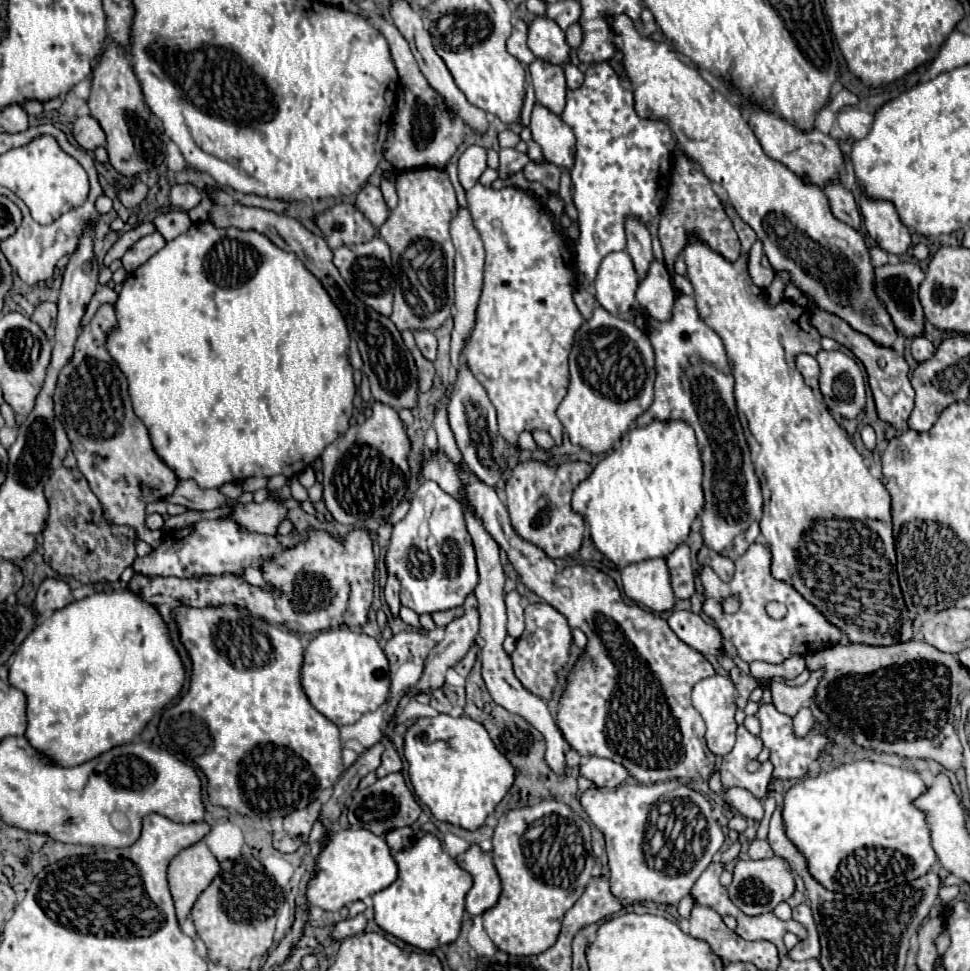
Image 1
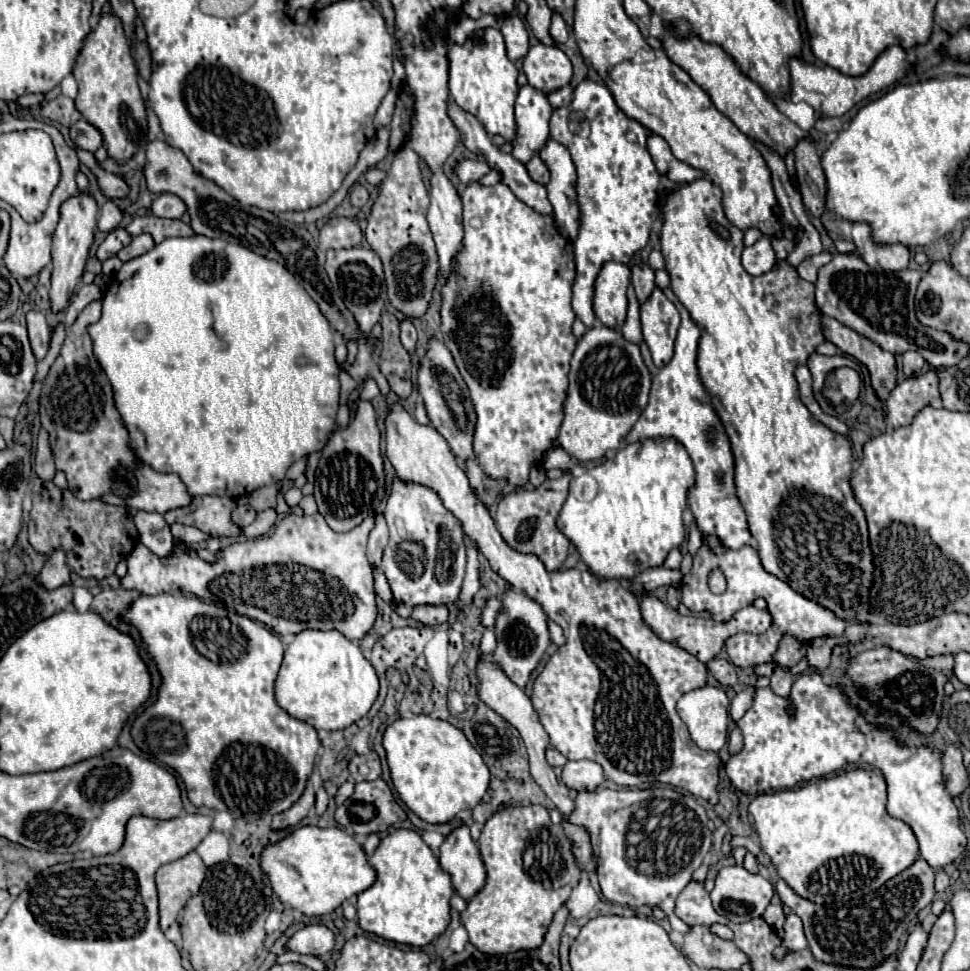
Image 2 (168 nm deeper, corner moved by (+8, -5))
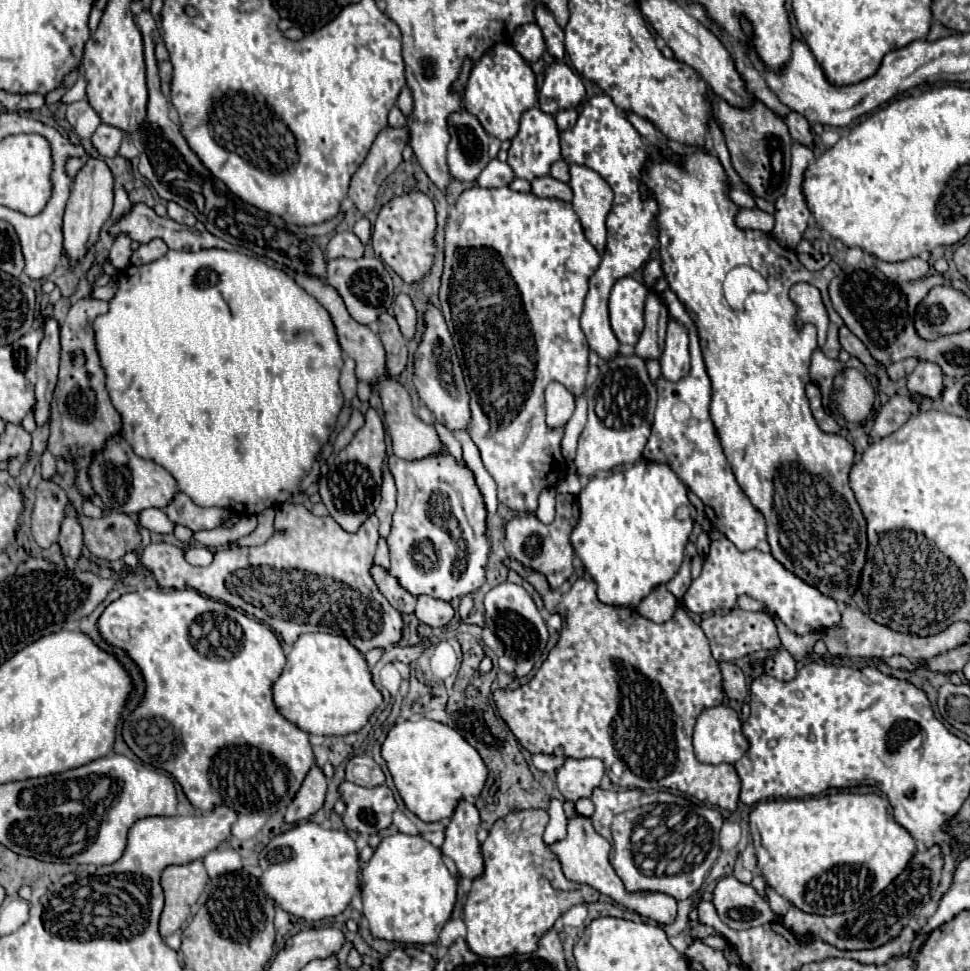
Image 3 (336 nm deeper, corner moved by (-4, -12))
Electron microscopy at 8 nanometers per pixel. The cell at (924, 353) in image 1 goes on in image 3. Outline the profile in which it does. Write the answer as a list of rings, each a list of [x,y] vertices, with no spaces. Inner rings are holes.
[[[921,360],[911,374],[907,374],[907,390],[913,398],[937,400],[943,392],[943,372],[939,364]]]

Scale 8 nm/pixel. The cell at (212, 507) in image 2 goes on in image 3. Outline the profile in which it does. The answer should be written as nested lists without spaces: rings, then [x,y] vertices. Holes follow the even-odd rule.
[[[177,492],[171,504],[167,504],[165,514],[169,516],[171,522],[183,524],[189,530],[209,530],[209,528],[221,526],[223,518],[231,512],[223,508],[197,506],[189,496],[185,496],[183,492]]]

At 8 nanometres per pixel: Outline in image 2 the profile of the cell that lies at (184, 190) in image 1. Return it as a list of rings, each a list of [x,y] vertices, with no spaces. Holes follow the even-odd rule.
[[[161,193],[161,195],[153,201],[151,211],[153,211],[153,215],[157,215],[157,217],[179,219],[179,217],[187,211],[187,207],[185,207],[185,203],[183,203],[177,195],[173,195],[173,193]]]

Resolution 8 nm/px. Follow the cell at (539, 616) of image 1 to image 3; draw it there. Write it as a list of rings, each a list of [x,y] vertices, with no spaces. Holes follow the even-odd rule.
[[[503,582],[493,586],[485,594],[483,604],[485,604],[485,626],[481,634],[483,644],[497,654],[497,662],[503,672],[511,676],[529,674],[543,660],[543,650],[549,638],[545,620],[537,610],[533,598],[527,594],[523,586]]]

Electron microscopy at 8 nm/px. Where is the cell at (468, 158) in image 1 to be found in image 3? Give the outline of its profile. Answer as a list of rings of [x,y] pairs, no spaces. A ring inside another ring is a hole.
[[[493,158],[479,174],[477,184],[481,188],[501,188],[501,186],[509,186],[513,180],[515,180],[515,172],[511,170],[511,166],[507,162],[499,162],[497,158]]]

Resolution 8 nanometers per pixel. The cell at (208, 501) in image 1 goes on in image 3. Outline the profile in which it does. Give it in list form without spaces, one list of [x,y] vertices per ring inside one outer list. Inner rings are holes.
[[[121,434],[107,438],[105,446],[91,456],[87,474],[91,480],[91,488],[103,500],[107,512],[137,514],[145,508],[165,508],[177,492],[175,478],[153,460],[143,460],[135,456],[135,452]]]

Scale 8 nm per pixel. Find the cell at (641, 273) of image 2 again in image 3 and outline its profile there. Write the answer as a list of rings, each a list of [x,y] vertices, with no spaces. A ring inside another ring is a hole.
[[[649,292],[645,306],[645,330],[635,344],[635,354],[643,356],[643,360],[659,360],[665,344],[665,330],[669,322],[669,312],[659,298],[659,294]]]

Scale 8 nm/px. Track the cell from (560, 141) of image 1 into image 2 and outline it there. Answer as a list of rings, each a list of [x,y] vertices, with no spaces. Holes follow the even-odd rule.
[[[547,139],[543,149],[537,153],[547,169],[551,171],[551,181],[547,185],[547,195],[555,211],[555,225],[565,239],[575,241],[579,229],[579,209],[575,203],[575,165],[569,151],[555,139]]]

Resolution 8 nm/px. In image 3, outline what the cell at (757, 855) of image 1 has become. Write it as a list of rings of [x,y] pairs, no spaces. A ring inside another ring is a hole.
[[[767,888],[767,896],[769,896],[769,904],[771,904],[771,910],[777,914],[777,916],[783,916],[783,912],[787,912],[787,908],[791,906],[789,902],[783,902],[783,898],[773,892],[771,888]]]

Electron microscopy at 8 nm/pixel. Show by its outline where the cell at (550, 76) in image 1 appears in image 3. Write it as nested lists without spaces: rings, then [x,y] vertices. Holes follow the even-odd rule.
[[[531,108],[527,112],[523,112],[521,116],[521,126],[517,136],[511,140],[511,148],[509,148],[509,158],[507,164],[513,168],[517,178],[525,178],[525,180],[533,180],[539,176],[547,176],[549,168],[553,162],[557,162],[561,158],[561,148],[559,148],[559,130],[557,124],[553,120],[553,116],[541,112],[539,108]]]

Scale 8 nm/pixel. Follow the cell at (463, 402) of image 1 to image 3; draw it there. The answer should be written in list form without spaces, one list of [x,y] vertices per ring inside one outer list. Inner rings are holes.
[[[427,302],[425,312],[423,312],[423,322],[425,322],[425,330],[413,356],[413,384],[423,404],[433,412],[435,420],[445,424],[449,430],[467,428],[469,418],[471,418],[469,396],[465,390],[465,380],[463,380],[463,372],[461,372],[459,360],[453,348],[451,334],[447,330],[447,324],[443,320],[439,306]]]

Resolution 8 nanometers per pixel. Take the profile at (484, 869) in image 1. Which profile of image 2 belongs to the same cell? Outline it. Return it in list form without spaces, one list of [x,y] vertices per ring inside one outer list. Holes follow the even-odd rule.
[[[463,825],[453,831],[439,849],[439,863],[451,875],[455,891],[469,901],[485,887],[487,871],[481,861],[479,847],[469,835],[469,827]]]

